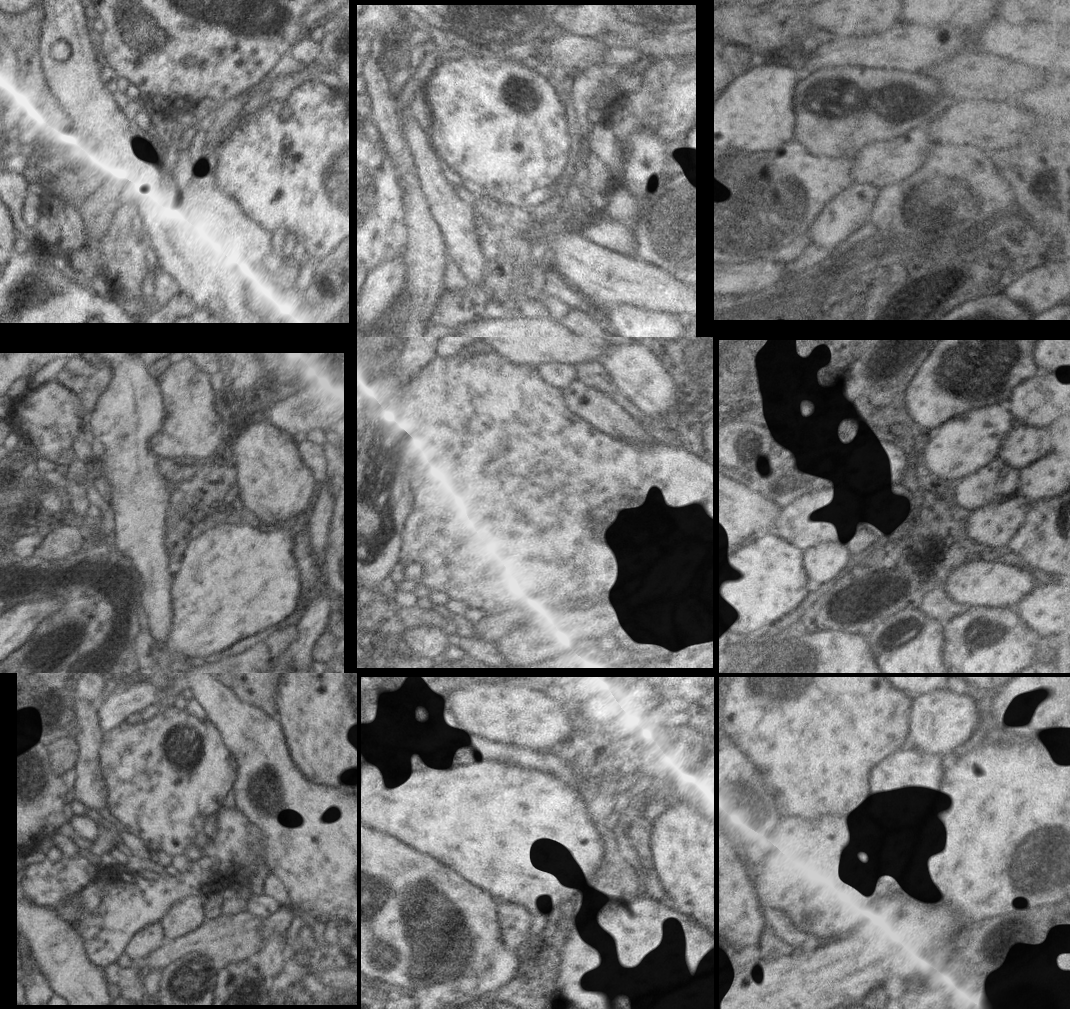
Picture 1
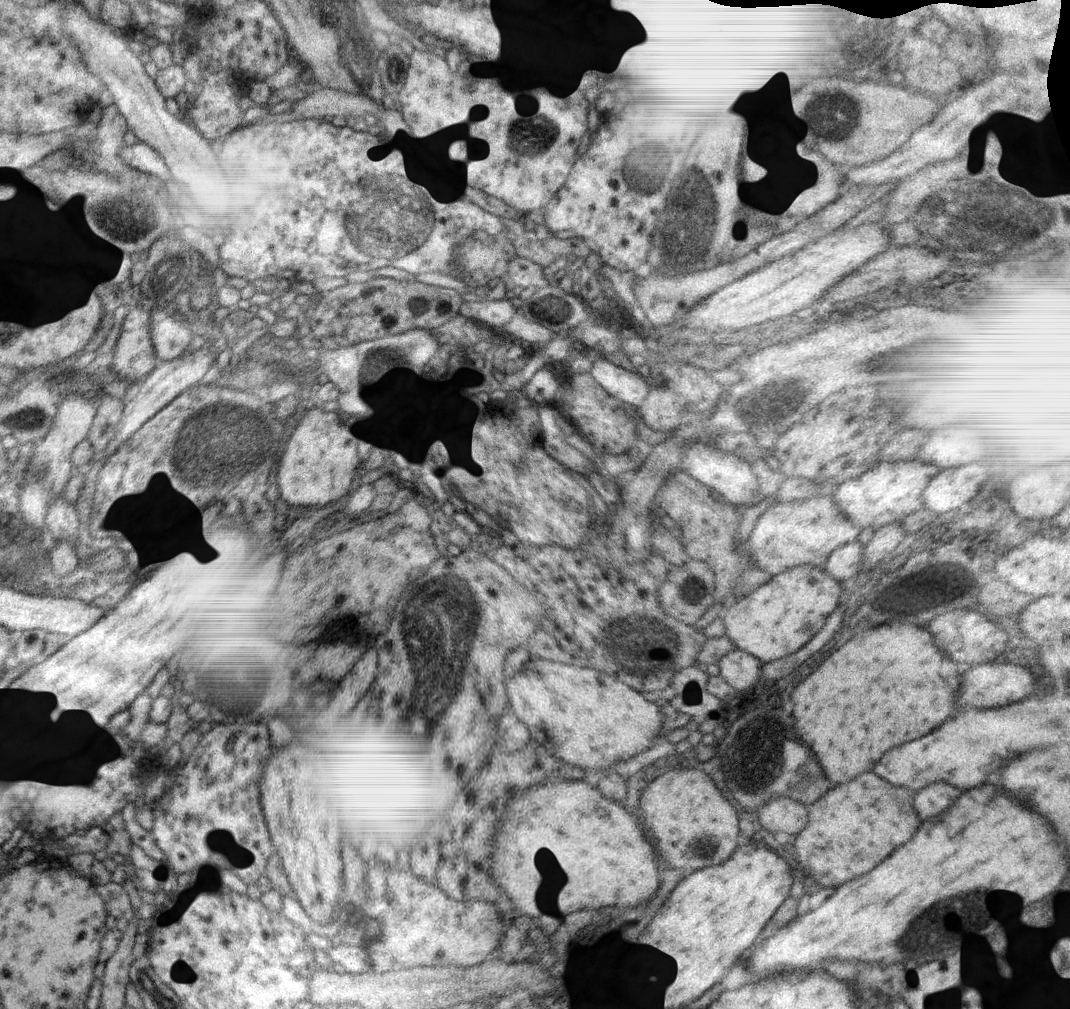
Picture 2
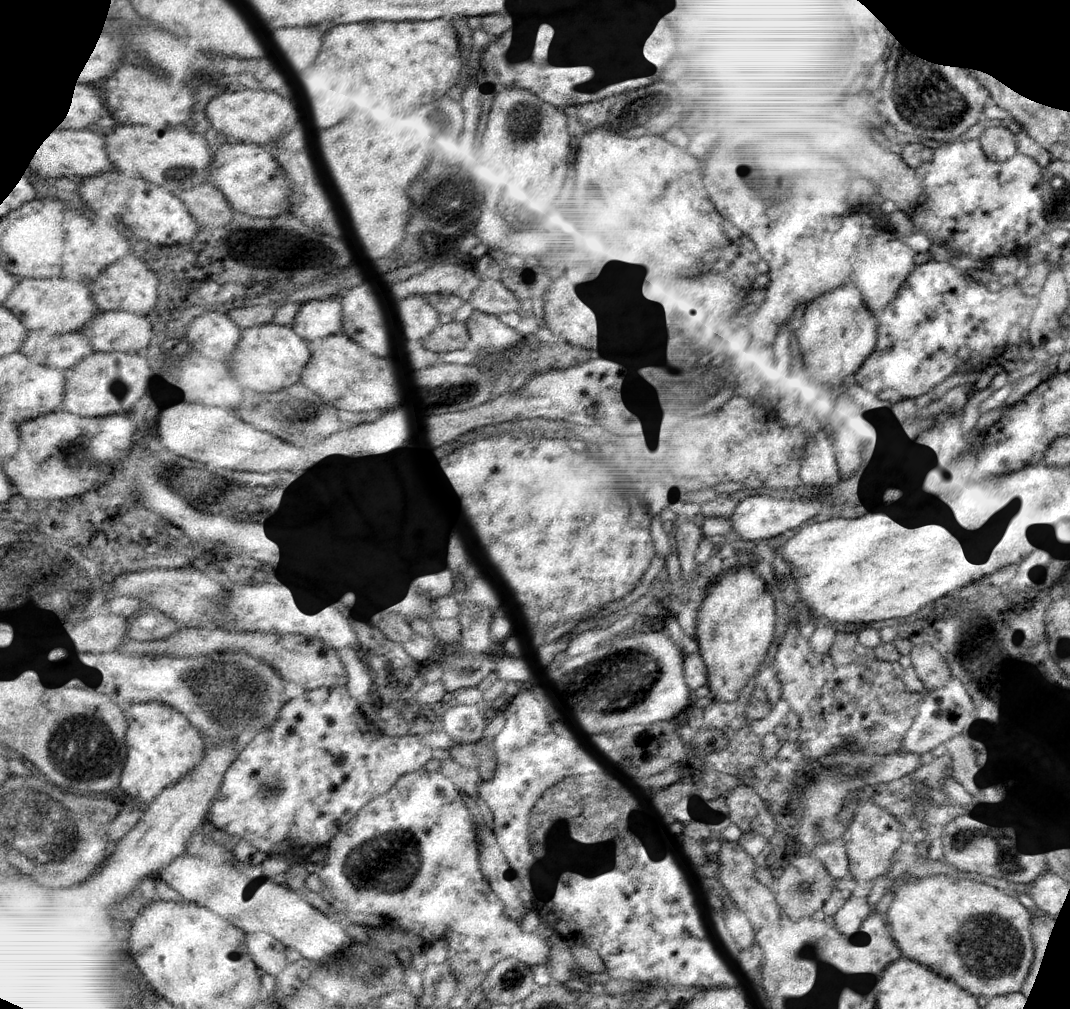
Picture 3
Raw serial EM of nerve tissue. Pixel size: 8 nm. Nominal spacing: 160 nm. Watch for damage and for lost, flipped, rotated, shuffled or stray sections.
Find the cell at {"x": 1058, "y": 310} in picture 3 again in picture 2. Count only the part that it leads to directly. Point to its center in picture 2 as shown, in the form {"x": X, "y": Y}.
{"x": 118, "y": 975}

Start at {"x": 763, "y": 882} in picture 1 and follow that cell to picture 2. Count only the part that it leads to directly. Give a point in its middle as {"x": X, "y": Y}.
{"x": 858, "y": 823}

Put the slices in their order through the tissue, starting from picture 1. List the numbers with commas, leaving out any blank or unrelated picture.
1, 3, 2

